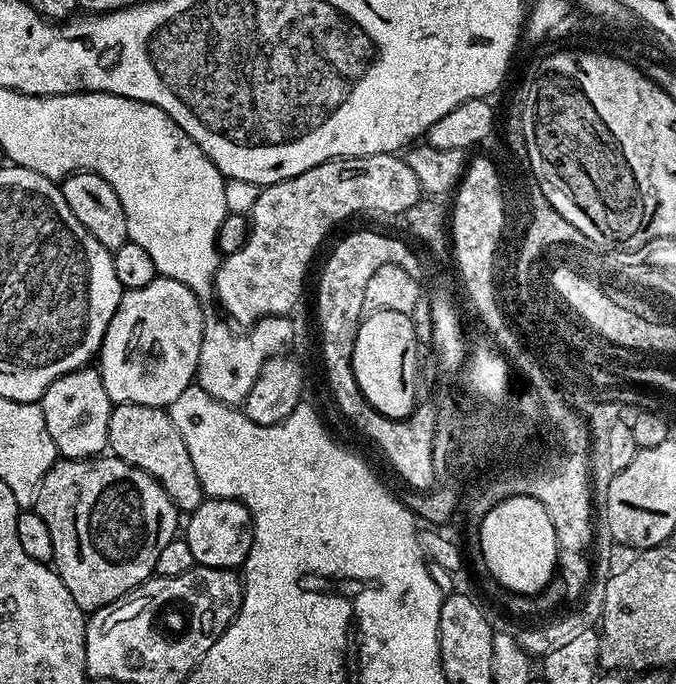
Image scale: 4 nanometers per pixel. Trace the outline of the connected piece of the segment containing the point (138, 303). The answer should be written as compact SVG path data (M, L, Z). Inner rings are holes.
M157 275L156 280L150 282L150 286L142 286L138 290L127 290L121 295L118 310L114 314L114 318L110 318L110 326L106 330L104 341L100 343L98 353L98 361L100 360L98 371L102 378L102 386L106 386L106 394L112 399L113 405L137 404L138 406L167 409L174 402L174 398L178 398L178 394L182 394L182 390L193 387L196 367L198 366L198 354L202 350L202 338L204 337L204 325L206 323L206 315L204 316L203 310L200 309L200 304L202 304L201 297L194 295L186 285L162 275Z

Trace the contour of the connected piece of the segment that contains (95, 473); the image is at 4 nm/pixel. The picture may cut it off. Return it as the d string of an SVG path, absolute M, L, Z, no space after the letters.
M101 454L87 460L57 459L40 483L34 511L50 530L50 539L54 542L52 564L66 590L70 590L70 598L78 602L85 614L115 604L139 588L145 580L151 580L159 552L166 547L166 542L177 539L176 523L182 520L174 502L153 476L111 454Z

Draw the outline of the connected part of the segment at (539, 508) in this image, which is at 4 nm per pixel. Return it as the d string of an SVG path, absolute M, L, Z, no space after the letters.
M512 496L498 502L482 518L478 554L484 559L486 572L500 583L504 591L517 596L532 596L541 592L558 572L554 522L550 522L546 506L542 506L542 502L536 501L532 496Z

